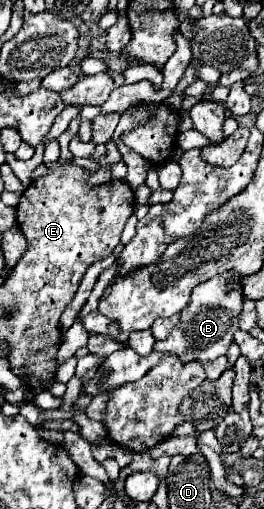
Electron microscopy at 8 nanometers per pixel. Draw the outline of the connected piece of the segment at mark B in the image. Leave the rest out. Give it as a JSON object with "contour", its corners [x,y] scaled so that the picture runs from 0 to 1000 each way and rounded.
{"contour":[[[841,536],[833,544],[803,544],[795,552],[750,560],[727,580],[720,591],[705,599],[705,607],[682,615],[682,631],[659,639],[652,654],[621,666],[621,670],[591,670],[583,686],[606,694],[659,694],[682,701],[682,709],[712,713],[712,709],[811,709],[833,697],[856,697],[871,674],[879,674],[879,658],[902,650],[902,615],[917,607],[917,576],[909,568],[886,568],[879,576],[856,576],[856,552],[871,548],[902,548],[902,540],[886,536]]]}

